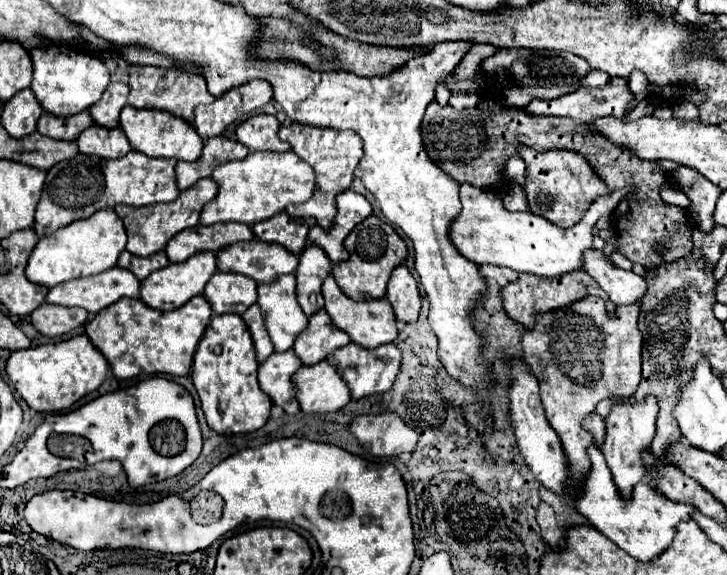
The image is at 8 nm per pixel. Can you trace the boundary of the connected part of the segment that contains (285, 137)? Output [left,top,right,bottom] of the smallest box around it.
[278,123,362,231]

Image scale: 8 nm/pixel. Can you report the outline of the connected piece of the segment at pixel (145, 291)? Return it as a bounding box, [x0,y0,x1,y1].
[140,251,216,311]

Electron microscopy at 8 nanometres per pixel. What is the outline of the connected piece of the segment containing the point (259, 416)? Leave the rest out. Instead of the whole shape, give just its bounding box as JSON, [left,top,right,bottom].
[192,315,272,435]

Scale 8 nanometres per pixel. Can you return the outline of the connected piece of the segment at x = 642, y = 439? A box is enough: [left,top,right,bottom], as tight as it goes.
[602,395,658,497]

